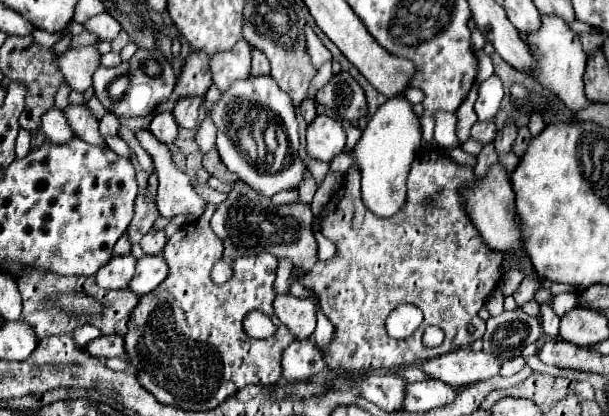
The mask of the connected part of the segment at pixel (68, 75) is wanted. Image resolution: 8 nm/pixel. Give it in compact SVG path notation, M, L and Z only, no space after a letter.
M94 45L74 47L58 57L58 71L72 91L86 91L92 85L92 75L100 67L100 51Z

